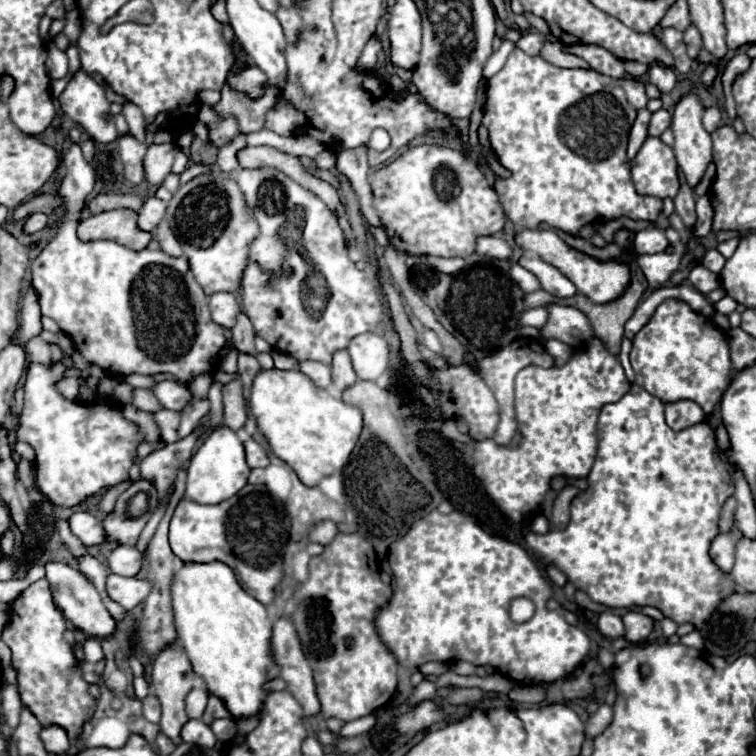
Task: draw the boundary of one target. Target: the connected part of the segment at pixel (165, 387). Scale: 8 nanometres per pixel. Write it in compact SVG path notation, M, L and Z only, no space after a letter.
M164 380L164 382L158 382L152 392L156 394L156 398L160 400L160 404L168 410L182 410L190 400L192 400L192 394L190 394L190 388L188 386L182 386L178 382L172 382L172 380Z

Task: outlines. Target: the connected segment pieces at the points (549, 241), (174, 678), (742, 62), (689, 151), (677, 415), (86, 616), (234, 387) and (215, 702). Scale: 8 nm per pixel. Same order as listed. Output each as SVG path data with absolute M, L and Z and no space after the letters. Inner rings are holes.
M522 230L522 232L516 232L514 236L514 242L528 254L536 254L540 256L544 262L552 264L554 268L558 268L576 288L580 294L588 296L592 302L596 304L606 304L610 300L616 300L628 286L630 282L630 272L628 272L628 266L624 262L598 262L574 248L570 248L554 230Z
M178 640L168 644L164 650L160 650L156 654L156 660L152 664L150 684L152 684L154 694L158 696L158 700L162 704L160 728L174 744L180 744L180 728L188 722L188 716L184 710L184 700L186 700L186 694L192 690L192 676L194 676L194 672L192 672L190 660L188 660L188 656L186 656L186 652Z
M736 54L732 60L726 62L724 70L722 70L722 88L724 88L724 96L726 96L726 110L732 114L732 110L736 108L734 100L732 100L732 82L736 80L738 74L746 72L750 66L750 58L746 54Z
M684 94L672 114L674 132L674 154L678 166L684 170L688 184L694 188L708 164L712 162L712 140L702 126L704 106L696 94Z
M690 400L666 404L664 414L666 414L666 424L672 430L684 430L684 428L694 426L698 422L704 422L704 418L706 418L704 410L696 402L690 402Z
M48 562L46 564L46 580L50 582L50 592L52 592L54 604L62 610L66 620L70 620L86 636L92 636L92 638L112 636L112 632L116 630L116 622L112 620L106 606L102 604L102 598L96 592L96 588L90 584L90 580L84 574L80 574L80 570L72 568L68 564L62 564L62 562Z
M230 380L228 384L224 384L222 394L224 394L222 424L232 428L232 430L240 430L246 422L246 400L244 400L244 394L242 394L242 382Z
M210 696L210 698L208 698L208 706L206 706L204 714L202 714L202 722L204 722L204 724L212 724L212 720L216 720L216 718L228 718L228 716L230 716L230 714L228 714L228 710L224 708L222 700L216 698L216 696Z

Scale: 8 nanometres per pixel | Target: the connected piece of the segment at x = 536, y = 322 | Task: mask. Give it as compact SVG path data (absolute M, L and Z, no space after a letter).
M532 308L532 310L526 310L518 324L520 326L534 326L534 328L542 328L546 324L546 318L548 318L548 308Z

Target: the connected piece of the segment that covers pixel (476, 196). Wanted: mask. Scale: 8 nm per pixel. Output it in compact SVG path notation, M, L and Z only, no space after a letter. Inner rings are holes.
M416 146L380 168L372 178L374 208L390 244L408 254L466 258L480 236L496 234L504 226L504 210L480 168L462 152L442 146Z

